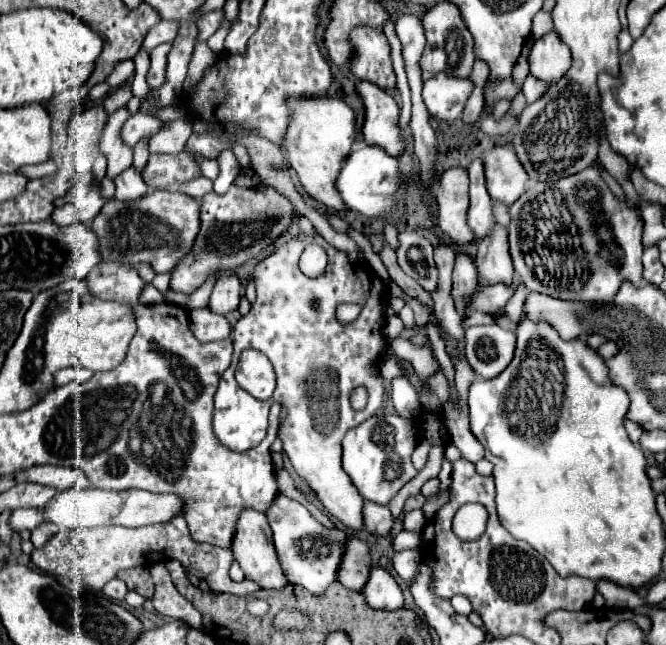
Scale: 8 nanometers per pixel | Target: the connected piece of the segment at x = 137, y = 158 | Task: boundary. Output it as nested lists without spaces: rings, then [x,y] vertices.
[[[142,139],[136,147],[134,147],[134,169],[140,171],[144,169],[144,163],[148,161],[150,153],[148,153],[148,139]]]

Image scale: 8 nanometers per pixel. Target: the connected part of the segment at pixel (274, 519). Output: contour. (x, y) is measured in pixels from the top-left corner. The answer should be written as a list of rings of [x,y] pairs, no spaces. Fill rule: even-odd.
[[[278,495],[276,501],[272,501],[266,517],[274,533],[274,547],[286,579],[320,595],[326,589],[326,585],[336,579],[336,569],[342,559],[342,543],[350,535],[344,531],[324,529],[302,503],[296,503],[282,495]]]

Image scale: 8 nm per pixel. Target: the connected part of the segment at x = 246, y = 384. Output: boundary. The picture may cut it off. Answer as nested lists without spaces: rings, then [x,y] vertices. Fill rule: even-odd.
[[[254,349],[242,351],[242,357],[236,369],[236,379],[242,389],[246,389],[257,399],[272,397],[272,391],[276,385],[272,363],[264,353]]]

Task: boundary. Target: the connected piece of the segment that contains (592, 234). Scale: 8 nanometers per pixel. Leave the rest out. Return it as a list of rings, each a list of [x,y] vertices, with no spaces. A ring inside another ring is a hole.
[[[588,167],[572,177],[564,177],[560,181],[554,181],[554,183],[536,183],[532,181],[528,187],[526,187],[526,193],[518,197],[518,201],[514,201],[510,205],[510,255],[512,255],[512,261],[514,261],[514,271],[518,275],[518,279],[530,289],[530,291],[536,291],[536,293],[544,293],[548,297],[556,297],[556,299],[562,299],[562,301],[588,301],[588,303],[608,303],[612,301],[612,297],[618,293],[620,285],[624,281],[640,287],[644,283],[642,279],[642,221],[638,219],[638,215],[626,205],[626,203],[620,203],[614,199],[612,191],[608,189],[608,185],[600,179],[598,175],[598,169],[594,167]]]

